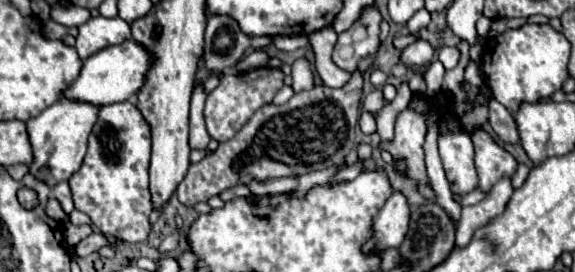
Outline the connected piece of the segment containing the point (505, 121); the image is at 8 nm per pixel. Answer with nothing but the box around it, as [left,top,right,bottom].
[490,100,520,144]

